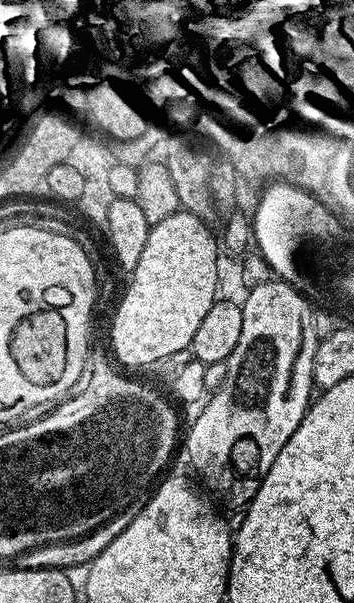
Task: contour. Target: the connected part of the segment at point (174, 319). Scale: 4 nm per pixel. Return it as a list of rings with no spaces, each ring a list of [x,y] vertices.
[[[178,210],[169,217],[164,218],[158,224],[152,225],[147,234],[147,246],[143,246],[143,254],[139,258],[139,262],[135,266],[135,270],[131,273],[129,285],[125,288],[125,293],[121,296],[121,301],[117,304],[117,313],[113,316],[113,350],[112,355],[117,355],[116,363],[129,368],[145,368],[148,364],[157,364],[160,360],[165,360],[168,356],[173,356],[176,352],[181,352],[192,345],[195,338],[195,330],[199,330],[199,322],[203,322],[203,317],[207,315],[207,310],[211,310],[213,301],[218,299],[219,292],[217,292],[217,248],[219,252],[219,244],[213,241],[213,236],[209,233],[208,223],[204,219],[197,217],[193,213],[184,210]]]

